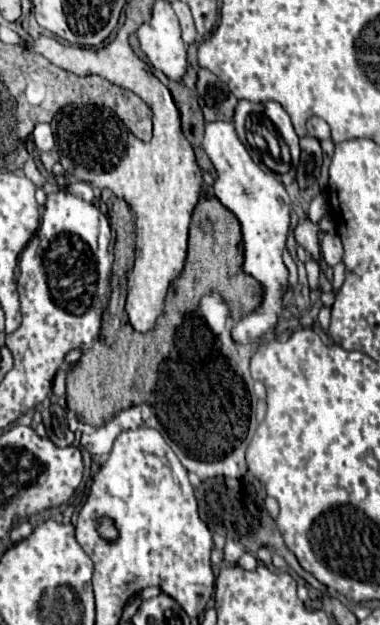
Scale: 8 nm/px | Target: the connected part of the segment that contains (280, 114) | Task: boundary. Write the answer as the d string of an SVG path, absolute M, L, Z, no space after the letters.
M269 100L269 102L265 102L265 116L275 124L279 136L281 136L281 138L285 140L285 144L289 146L291 156L293 156L293 164L295 164L301 150L299 150L299 138L297 138L297 134L295 134L295 130L293 130L293 124L291 124L291 118L289 118L287 110L285 110L279 102Z

